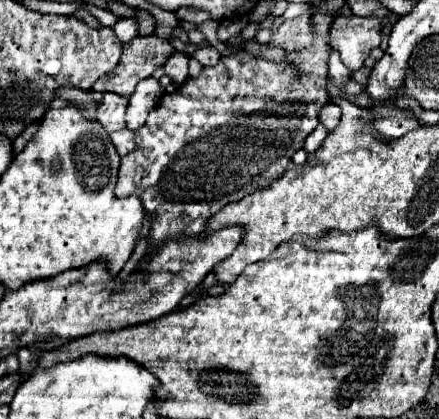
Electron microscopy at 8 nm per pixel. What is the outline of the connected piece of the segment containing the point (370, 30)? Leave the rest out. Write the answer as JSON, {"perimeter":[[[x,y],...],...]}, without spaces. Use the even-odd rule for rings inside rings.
{"perimeter":[[[339,16],[331,24],[331,46],[341,54],[341,62],[357,72],[369,52],[381,44],[381,20]]]}

